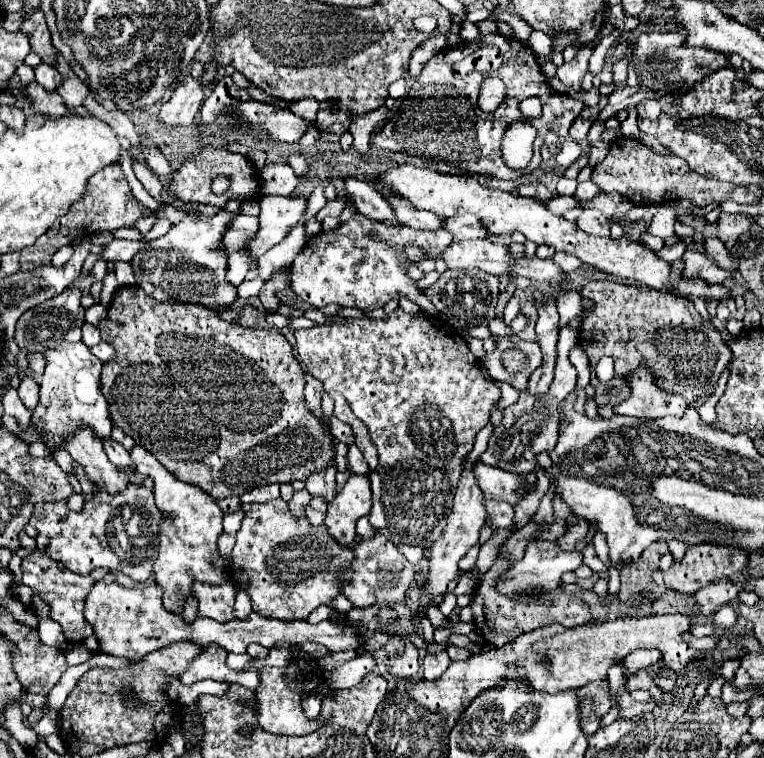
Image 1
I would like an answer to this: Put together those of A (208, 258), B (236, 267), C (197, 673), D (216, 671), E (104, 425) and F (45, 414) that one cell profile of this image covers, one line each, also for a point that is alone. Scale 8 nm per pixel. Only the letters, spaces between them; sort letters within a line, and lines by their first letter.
A
B
C D
E F

